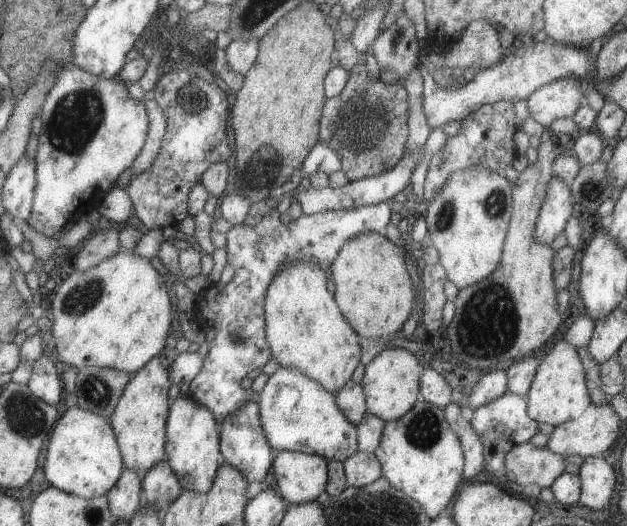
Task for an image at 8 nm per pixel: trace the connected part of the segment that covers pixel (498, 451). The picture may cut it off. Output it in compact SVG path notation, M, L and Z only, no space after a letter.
M507 391L499 398L490 400L473 411L470 423L473 425L474 431L484 444L484 459L486 462L486 470L489 470L495 478L501 480L503 488L515 488L517 494L525 496L529 492L523 492L521 485L515 484L506 473L506 456L507 453L515 446L524 442L529 442L535 434L539 433L537 428L538 422L533 420L528 413L528 400L525 396L519 396L514 392Z

